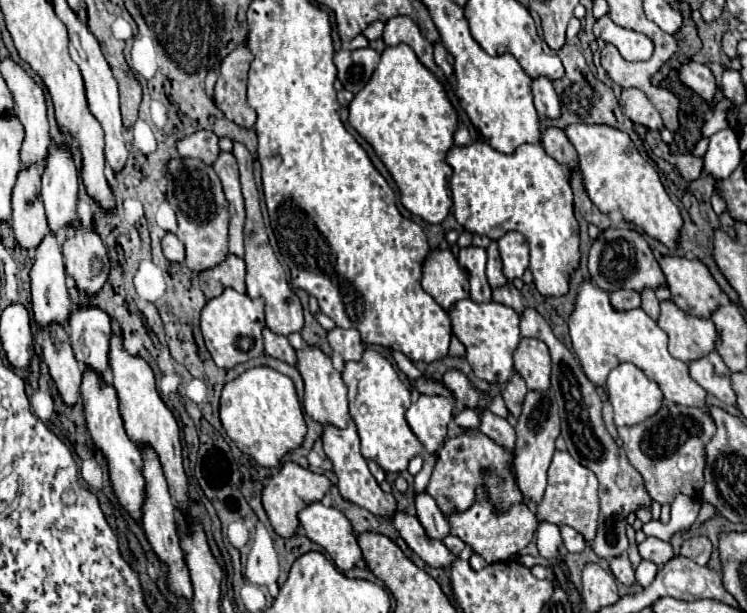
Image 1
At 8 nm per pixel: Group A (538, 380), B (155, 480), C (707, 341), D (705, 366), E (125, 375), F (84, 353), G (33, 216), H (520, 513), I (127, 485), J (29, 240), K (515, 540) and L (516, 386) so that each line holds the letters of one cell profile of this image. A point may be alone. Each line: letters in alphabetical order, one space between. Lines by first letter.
A
B
C
D
E
F
G J
H K
I
L

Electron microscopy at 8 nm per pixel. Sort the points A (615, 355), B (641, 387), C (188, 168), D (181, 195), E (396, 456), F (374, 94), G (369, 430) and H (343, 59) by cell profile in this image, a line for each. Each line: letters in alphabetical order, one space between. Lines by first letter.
A
B
C D
E G
F
H

